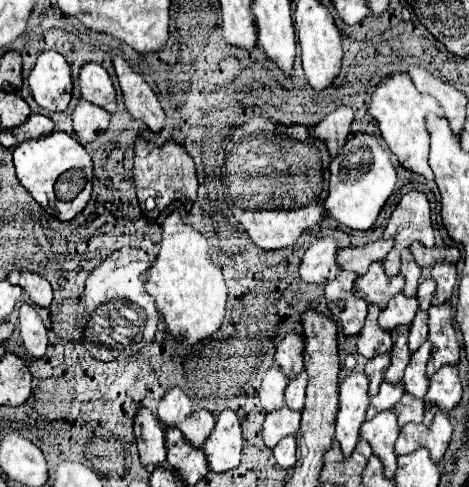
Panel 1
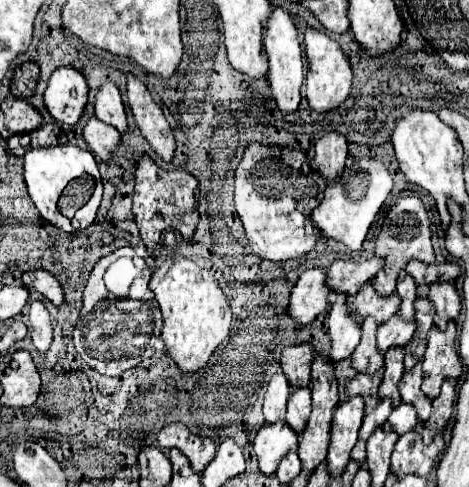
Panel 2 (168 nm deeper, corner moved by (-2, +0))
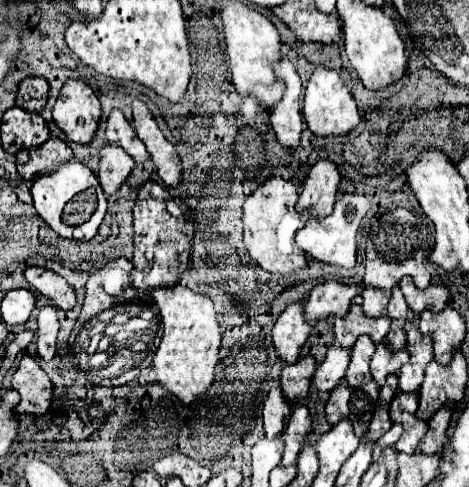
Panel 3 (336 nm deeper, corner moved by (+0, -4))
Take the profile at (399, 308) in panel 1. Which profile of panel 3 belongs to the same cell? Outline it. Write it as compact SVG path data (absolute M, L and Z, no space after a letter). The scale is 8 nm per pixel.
M382 342L376 346L376 352L372 356L370 374L382 386L384 378L392 372L398 372L402 368L402 364L406 364L406 362L408 362L408 350L390 350L388 344Z

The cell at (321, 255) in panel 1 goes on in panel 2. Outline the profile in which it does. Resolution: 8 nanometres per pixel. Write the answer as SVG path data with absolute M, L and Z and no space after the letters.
M320 268L308 270L300 276L290 294L288 316L298 326L310 326L328 306L330 290L324 284L326 272Z

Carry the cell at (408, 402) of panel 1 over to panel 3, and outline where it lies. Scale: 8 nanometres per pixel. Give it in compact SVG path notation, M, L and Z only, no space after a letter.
M392 424L392 428L390 428L382 438L378 438L378 446L382 446L382 448L386 448L386 446L394 446L394 444L400 440L402 432L404 432L402 424Z

